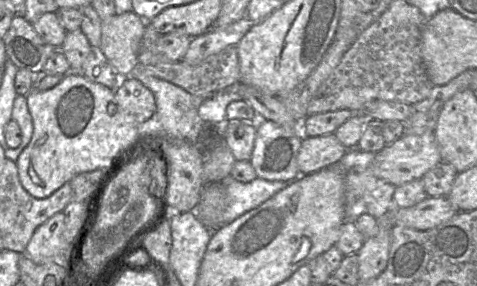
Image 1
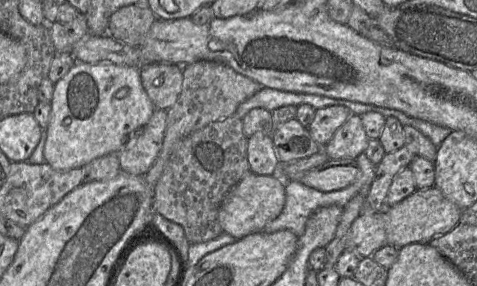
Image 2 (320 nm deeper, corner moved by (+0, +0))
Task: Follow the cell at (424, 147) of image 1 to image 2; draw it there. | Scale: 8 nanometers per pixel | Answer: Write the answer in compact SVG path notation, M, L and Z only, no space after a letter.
M353 166L317 167L299 178L304 185L321 192L340 190L351 185L359 170Z

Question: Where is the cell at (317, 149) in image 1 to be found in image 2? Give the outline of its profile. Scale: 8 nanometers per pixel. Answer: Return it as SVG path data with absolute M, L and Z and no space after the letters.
M351 114L322 150L330 160L356 159L368 142L360 115Z

